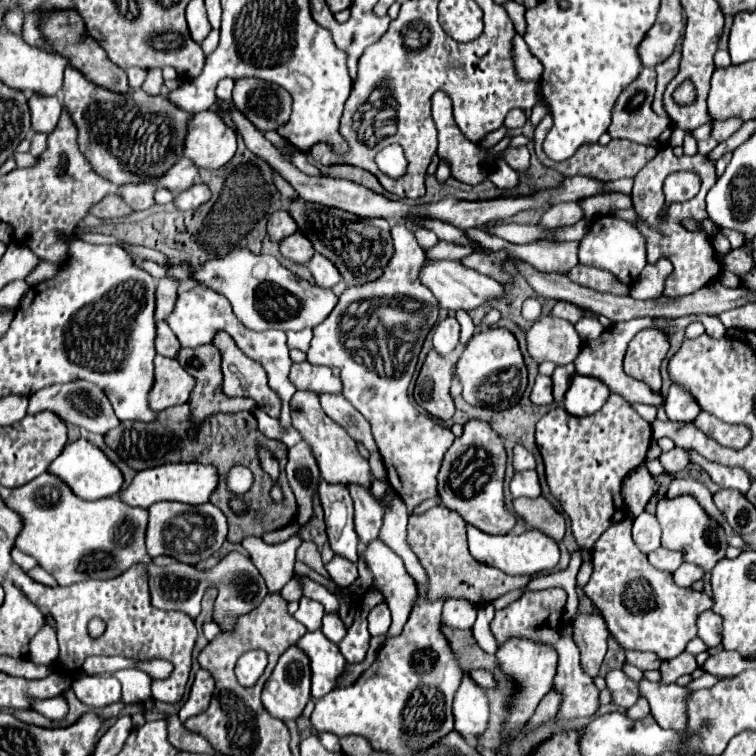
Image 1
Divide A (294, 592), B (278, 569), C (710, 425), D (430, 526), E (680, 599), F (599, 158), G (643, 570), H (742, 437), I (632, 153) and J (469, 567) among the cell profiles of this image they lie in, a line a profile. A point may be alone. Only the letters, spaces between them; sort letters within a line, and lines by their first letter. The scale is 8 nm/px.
A
B
C H
D J
E G
F I

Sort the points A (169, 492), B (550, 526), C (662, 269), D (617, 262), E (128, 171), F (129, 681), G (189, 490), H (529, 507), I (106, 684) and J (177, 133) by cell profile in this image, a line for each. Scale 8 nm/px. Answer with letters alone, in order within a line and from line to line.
A G
B H
C
D
E J
F
I

